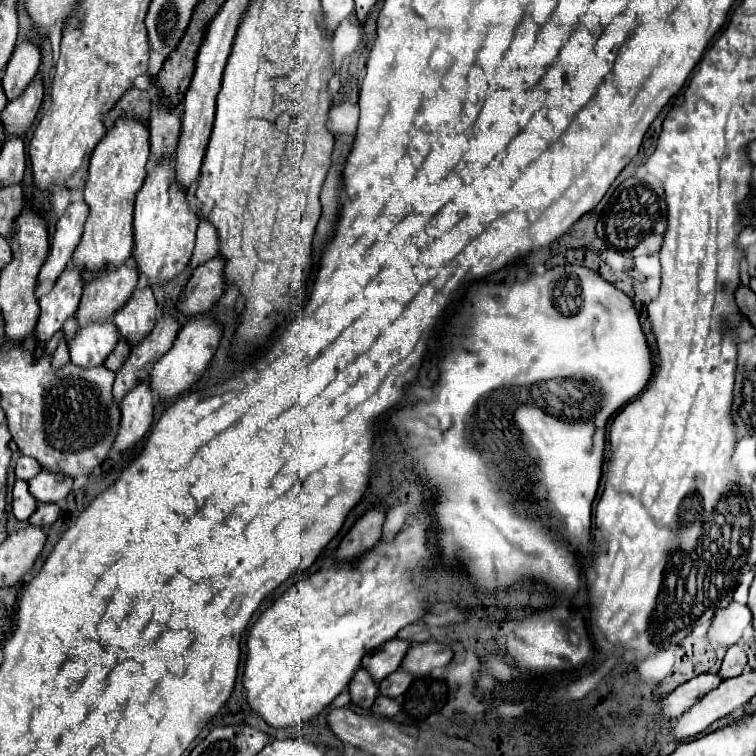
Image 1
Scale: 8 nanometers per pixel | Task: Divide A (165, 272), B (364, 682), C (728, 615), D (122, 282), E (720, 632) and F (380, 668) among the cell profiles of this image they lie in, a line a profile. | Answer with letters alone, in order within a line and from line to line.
A
B
C E
D
F

